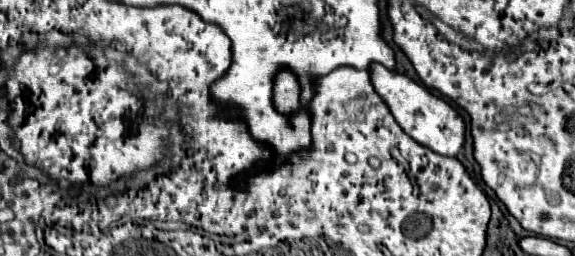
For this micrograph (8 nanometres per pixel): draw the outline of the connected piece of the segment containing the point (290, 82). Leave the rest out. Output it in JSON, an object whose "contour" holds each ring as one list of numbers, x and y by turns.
{"contour":[[283,70,281,74,277,74,273,90,275,90,273,104,279,112,291,114,299,108,299,82,289,70]]}

